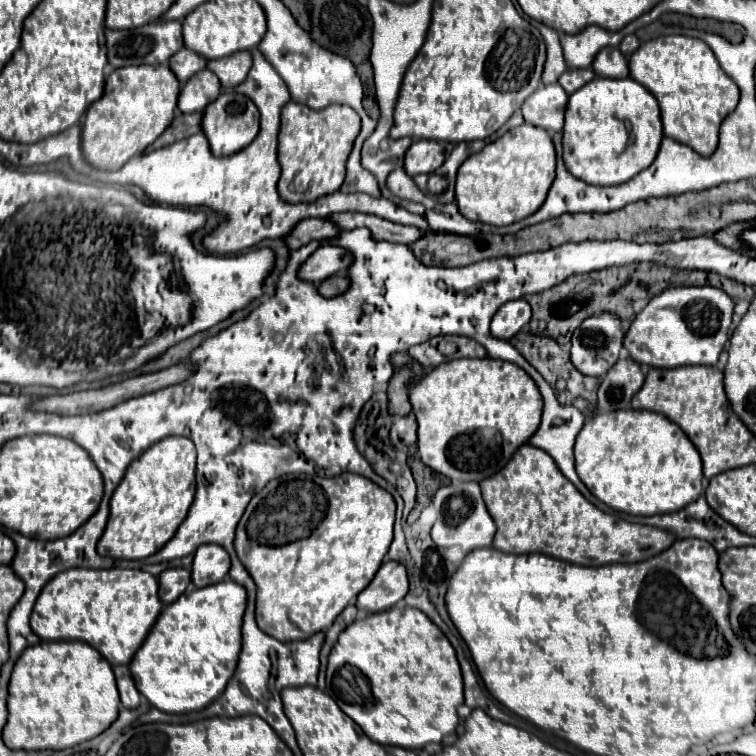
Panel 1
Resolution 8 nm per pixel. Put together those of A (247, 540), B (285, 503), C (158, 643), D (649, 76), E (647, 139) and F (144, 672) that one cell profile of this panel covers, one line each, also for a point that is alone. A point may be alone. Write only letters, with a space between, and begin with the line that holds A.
A B
C F
D
E

